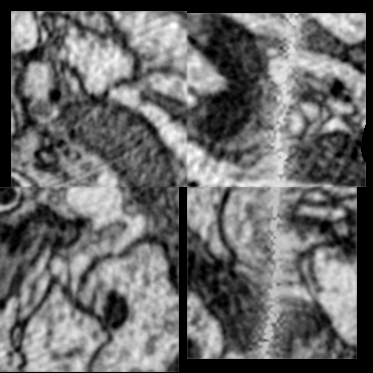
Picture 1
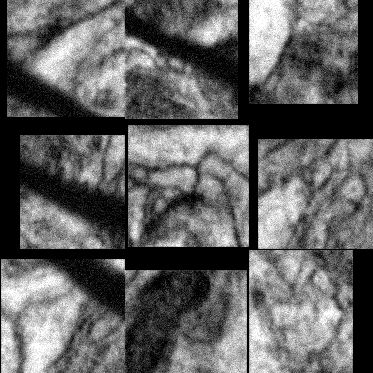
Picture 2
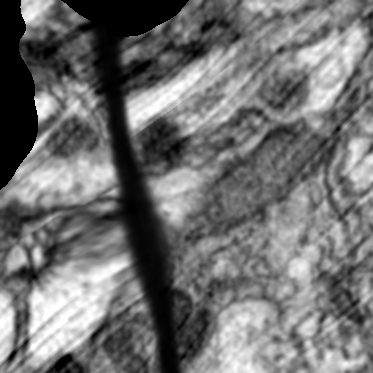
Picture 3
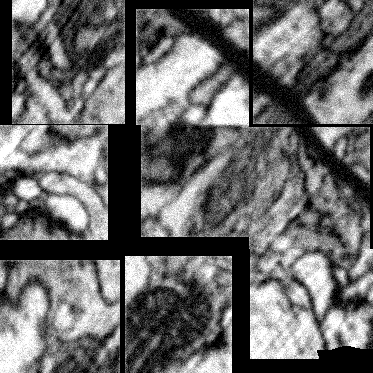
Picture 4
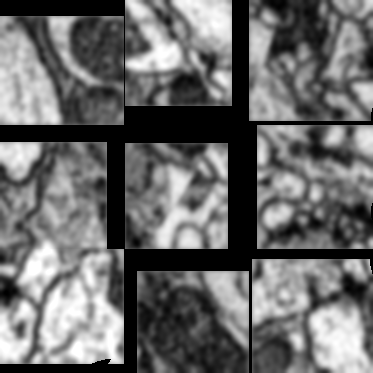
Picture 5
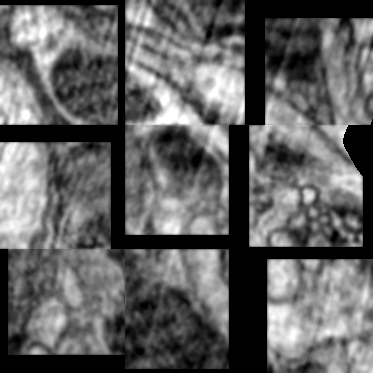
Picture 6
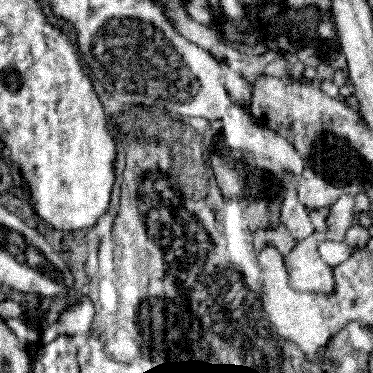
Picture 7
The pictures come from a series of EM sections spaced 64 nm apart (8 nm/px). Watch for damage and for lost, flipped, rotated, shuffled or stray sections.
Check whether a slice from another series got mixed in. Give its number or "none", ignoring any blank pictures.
none

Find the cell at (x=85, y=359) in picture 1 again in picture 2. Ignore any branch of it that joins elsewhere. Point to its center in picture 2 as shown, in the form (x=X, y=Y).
(x=310, y=321)

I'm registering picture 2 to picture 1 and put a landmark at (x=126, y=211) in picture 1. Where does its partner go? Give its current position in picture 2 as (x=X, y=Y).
(x=32, y=207)

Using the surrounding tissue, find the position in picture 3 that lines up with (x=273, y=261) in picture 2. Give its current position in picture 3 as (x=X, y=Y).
(x=277, y=301)

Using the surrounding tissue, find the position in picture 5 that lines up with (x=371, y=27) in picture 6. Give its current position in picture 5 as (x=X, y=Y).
(x=349, y=5)

